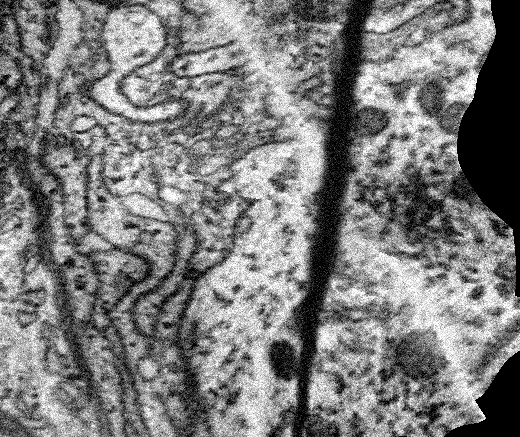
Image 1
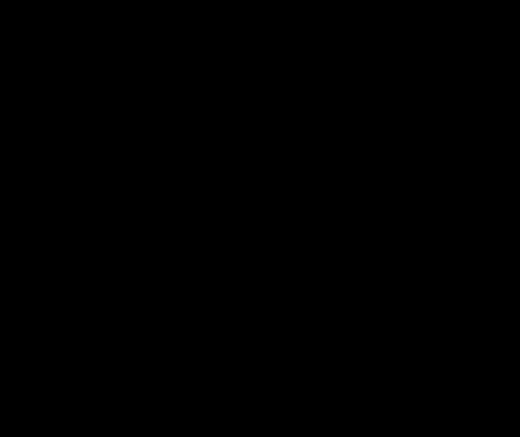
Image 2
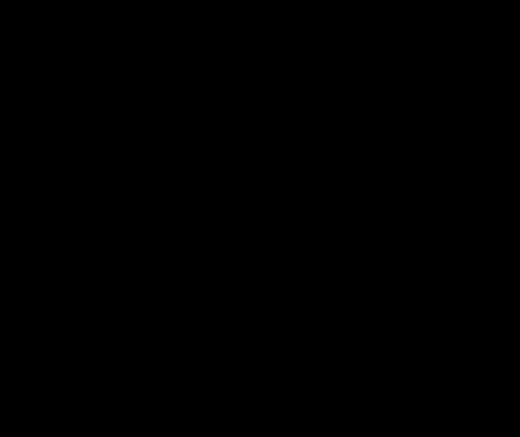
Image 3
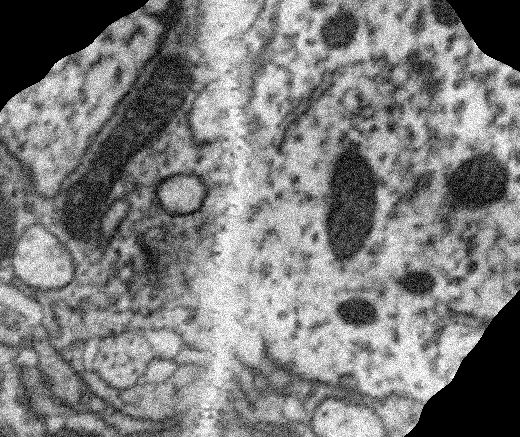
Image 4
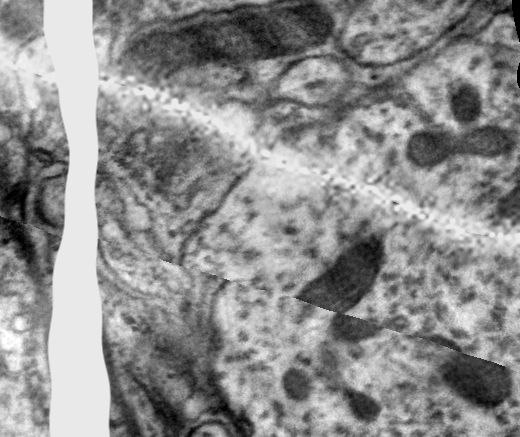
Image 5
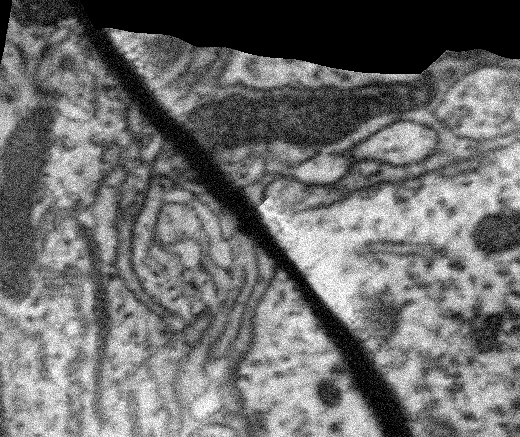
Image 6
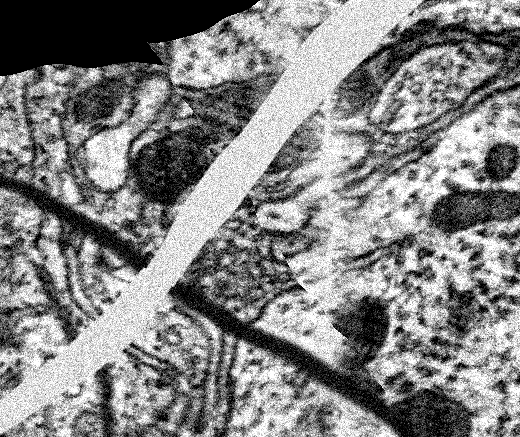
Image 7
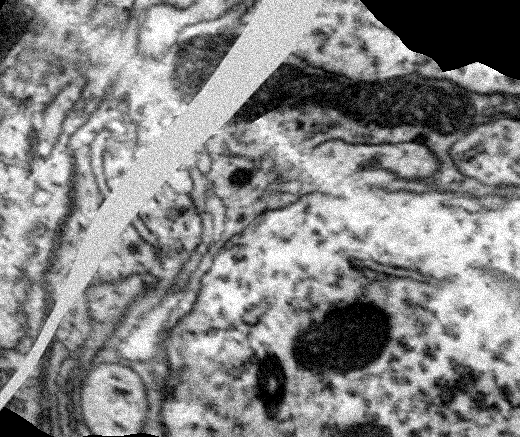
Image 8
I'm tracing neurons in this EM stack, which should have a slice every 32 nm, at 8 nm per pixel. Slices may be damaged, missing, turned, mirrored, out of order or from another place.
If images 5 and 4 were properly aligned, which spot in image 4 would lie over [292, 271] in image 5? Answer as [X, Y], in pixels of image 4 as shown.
[306, 223]

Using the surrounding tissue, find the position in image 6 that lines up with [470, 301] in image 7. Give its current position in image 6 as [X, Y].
[495, 324]

